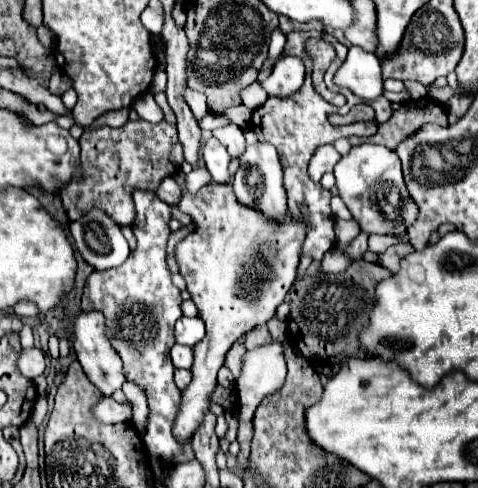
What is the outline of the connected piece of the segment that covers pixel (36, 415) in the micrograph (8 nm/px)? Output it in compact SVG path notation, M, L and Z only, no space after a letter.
M40 397L37 398L30 417L31 421L34 423L37 429L40 427L47 413L48 403L45 400L41 399Z

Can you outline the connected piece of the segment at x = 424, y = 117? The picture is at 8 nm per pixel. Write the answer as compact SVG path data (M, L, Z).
M425 96L417 102L409 100L409 102L403 102L401 108L397 112L393 112L393 116L385 124L379 124L379 130L375 136L371 136L369 140L351 138L351 144L371 142L371 144L383 144L389 150L395 150L407 136L417 132L427 122L447 124L445 108L439 102L431 100L429 96Z

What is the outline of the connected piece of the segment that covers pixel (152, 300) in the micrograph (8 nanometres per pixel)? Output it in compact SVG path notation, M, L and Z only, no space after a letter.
M133 190L131 198L137 212L131 226L137 238L137 248L121 266L93 272L87 278L81 308L101 310L107 316L107 334L111 336L113 348L123 358L127 380L139 384L149 400L149 418L143 442L155 458L169 466L177 466L193 460L195 454L191 444L181 444L173 434L173 422L179 416L181 392L173 382L175 366L169 358L169 350L175 344L173 326L181 318L183 298L179 288L171 282L165 262L165 244L169 238L167 222L171 214L169 206L163 204L153 192Z

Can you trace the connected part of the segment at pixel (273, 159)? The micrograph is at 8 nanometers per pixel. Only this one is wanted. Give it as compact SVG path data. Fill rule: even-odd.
M257 142L257 144L245 148L245 152L239 156L239 170L235 172L235 178L233 178L233 190L243 204L251 204L253 208L267 212L267 216L271 216L275 220L285 218L287 194L283 188L283 172L281 172L281 162L279 162L277 150L271 144Z

